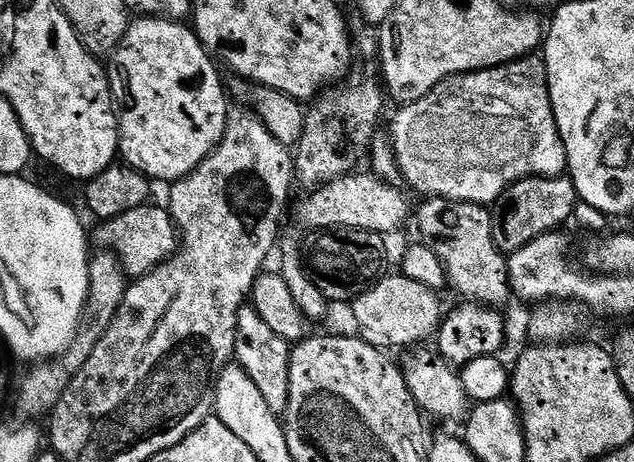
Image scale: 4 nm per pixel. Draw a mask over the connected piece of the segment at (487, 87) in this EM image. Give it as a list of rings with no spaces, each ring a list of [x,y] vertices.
[[[522,57],[497,69],[472,73],[466,77],[464,84],[463,97],[445,98],[437,108],[425,110],[426,105],[418,102],[397,110],[391,143],[402,179],[415,191],[425,195],[425,198],[451,204],[489,206],[491,202],[499,202],[510,186],[522,180],[558,178],[566,173],[566,148],[551,110],[545,64],[540,57]]]

